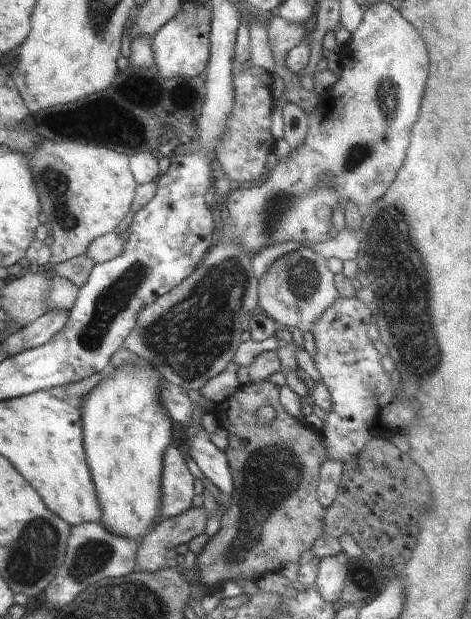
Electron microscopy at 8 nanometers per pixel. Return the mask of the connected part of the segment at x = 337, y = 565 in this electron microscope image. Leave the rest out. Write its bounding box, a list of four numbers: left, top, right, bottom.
[316,554,348,602]

